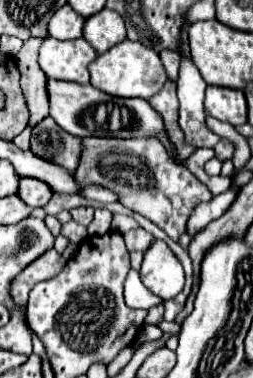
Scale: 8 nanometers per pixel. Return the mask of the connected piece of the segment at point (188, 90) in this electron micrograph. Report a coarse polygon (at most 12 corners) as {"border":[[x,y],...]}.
{"border":[[181,59],[177,97],[185,143],[215,147],[205,119],[207,83]]}

